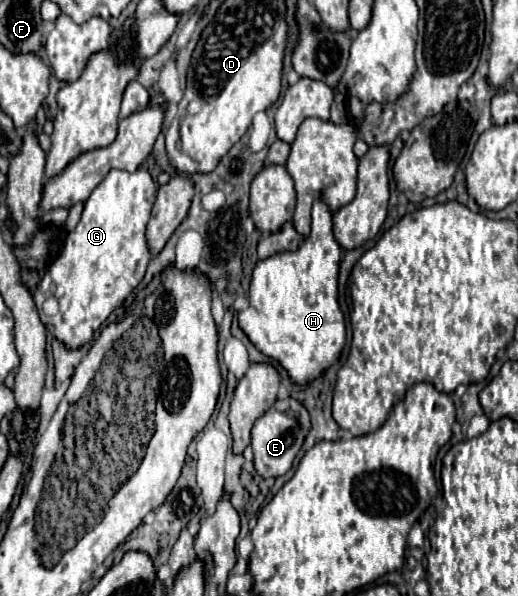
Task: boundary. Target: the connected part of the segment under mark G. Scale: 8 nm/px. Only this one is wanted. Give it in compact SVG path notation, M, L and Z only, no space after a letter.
M140 167L136 173L126 173L112 169L106 179L92 191L84 205L84 213L74 231L68 233L60 257L50 263L46 275L42 277L38 291L34 293L34 303L44 325L50 325L52 335L68 349L80 349L86 345L94 331L110 317L110 313L124 305L128 295L140 285L150 261L150 251L146 247L146 225L156 199L156 187L150 173Z

